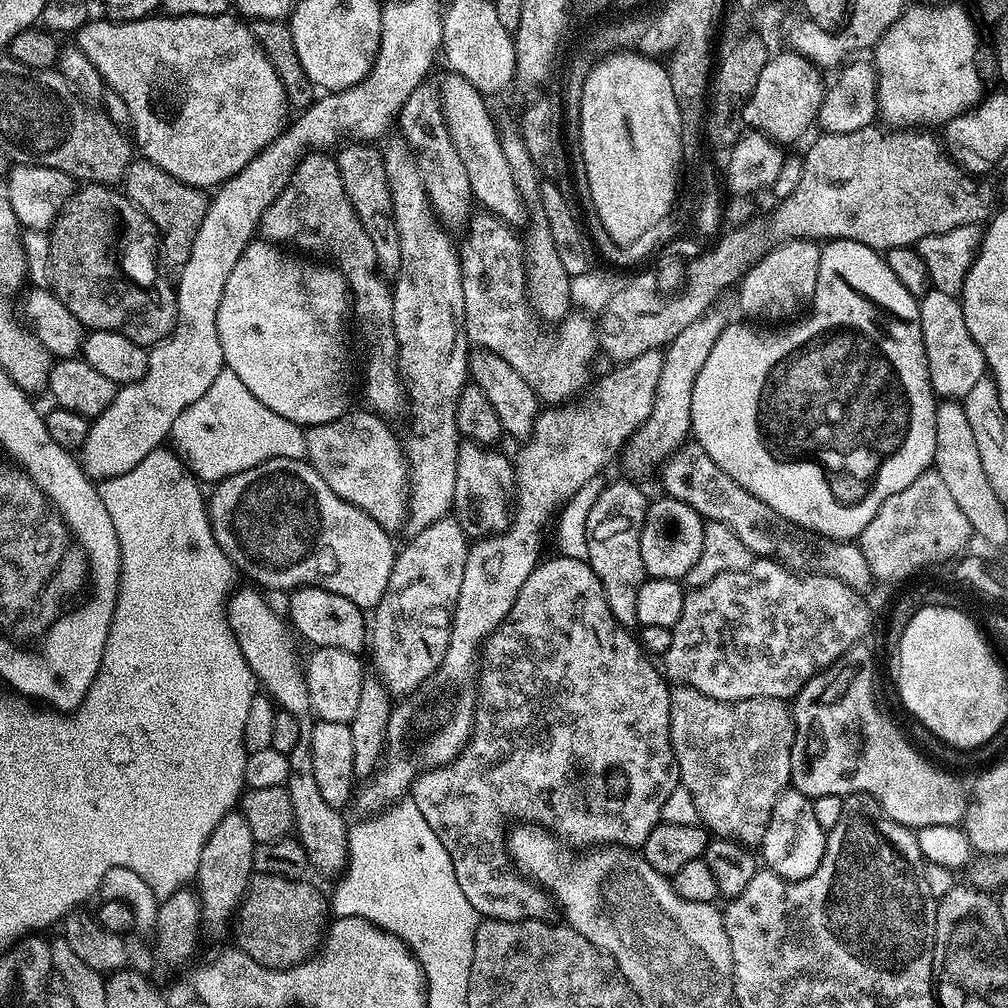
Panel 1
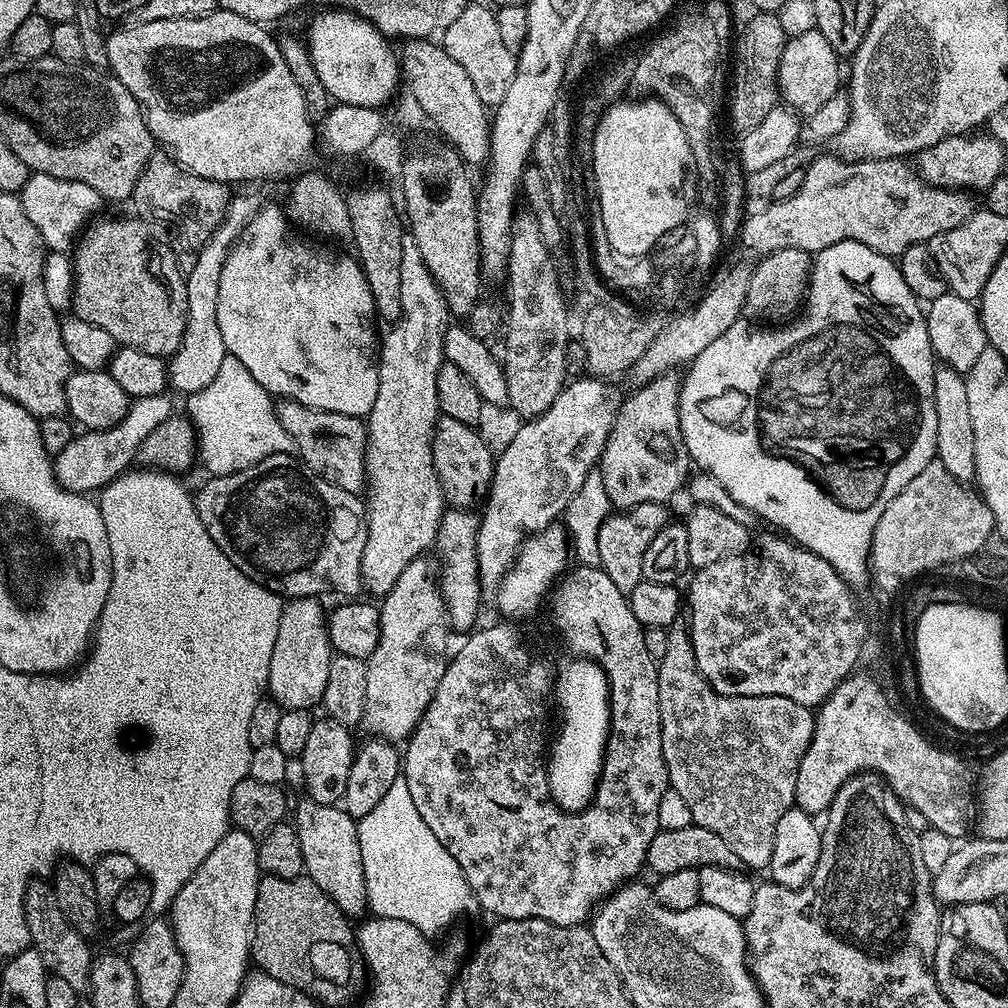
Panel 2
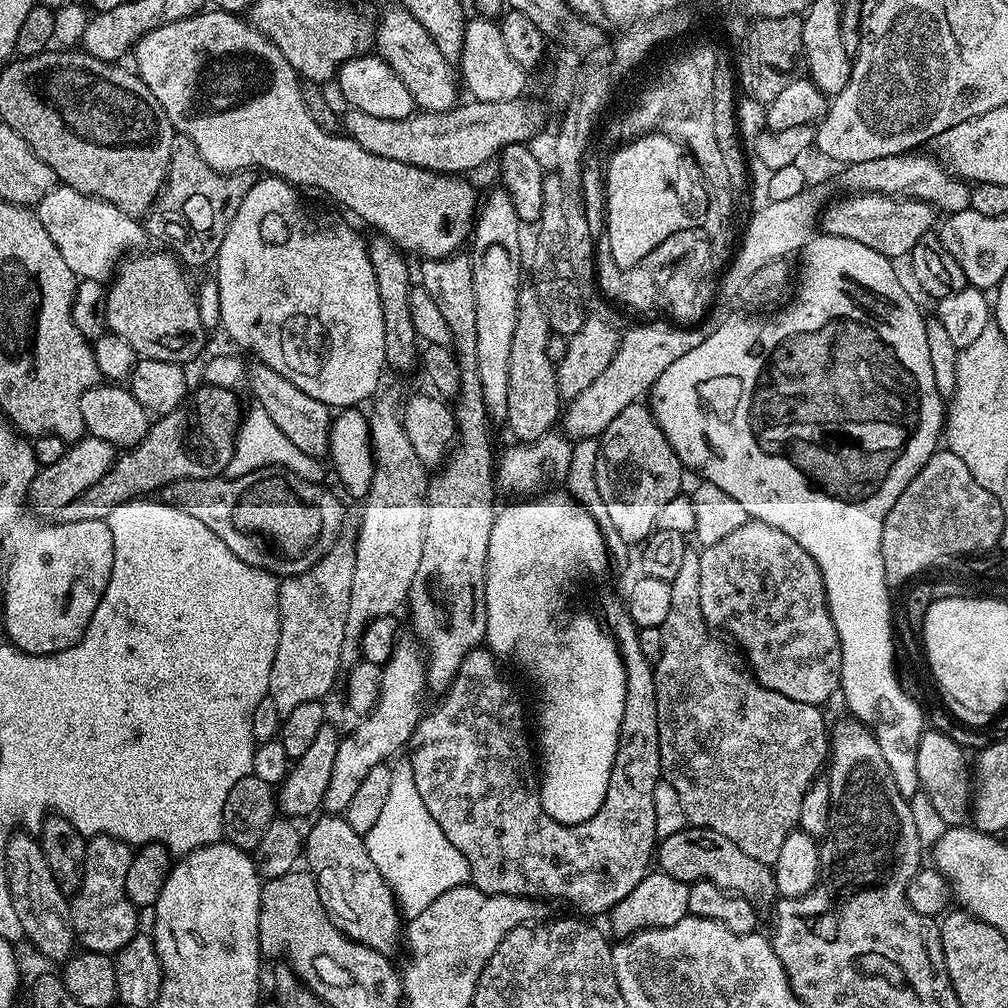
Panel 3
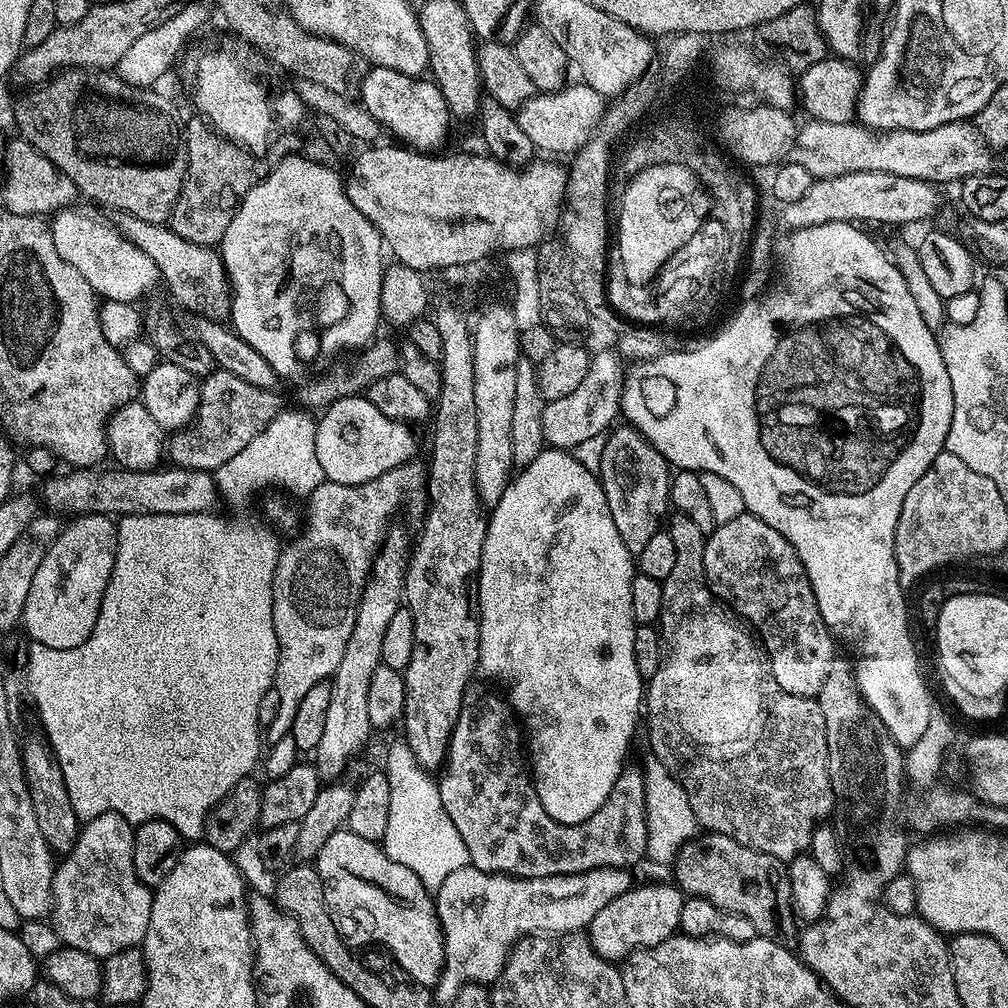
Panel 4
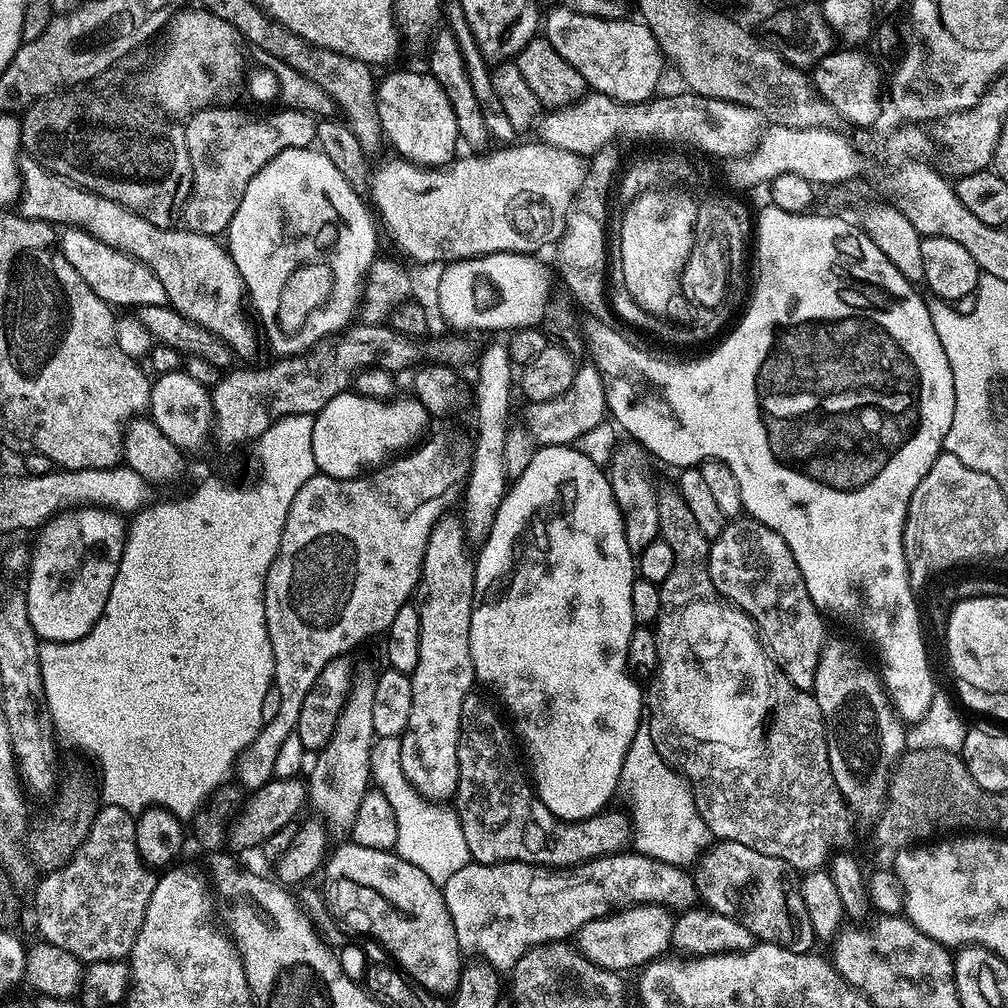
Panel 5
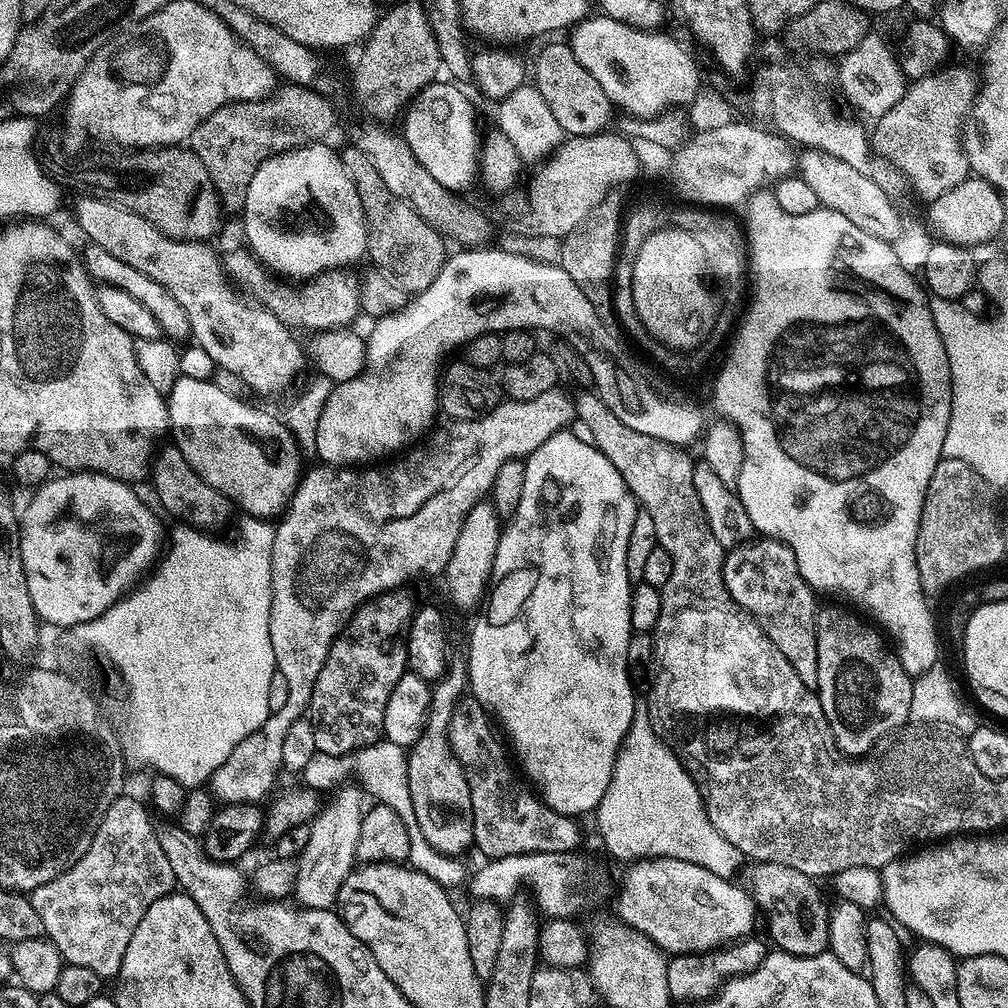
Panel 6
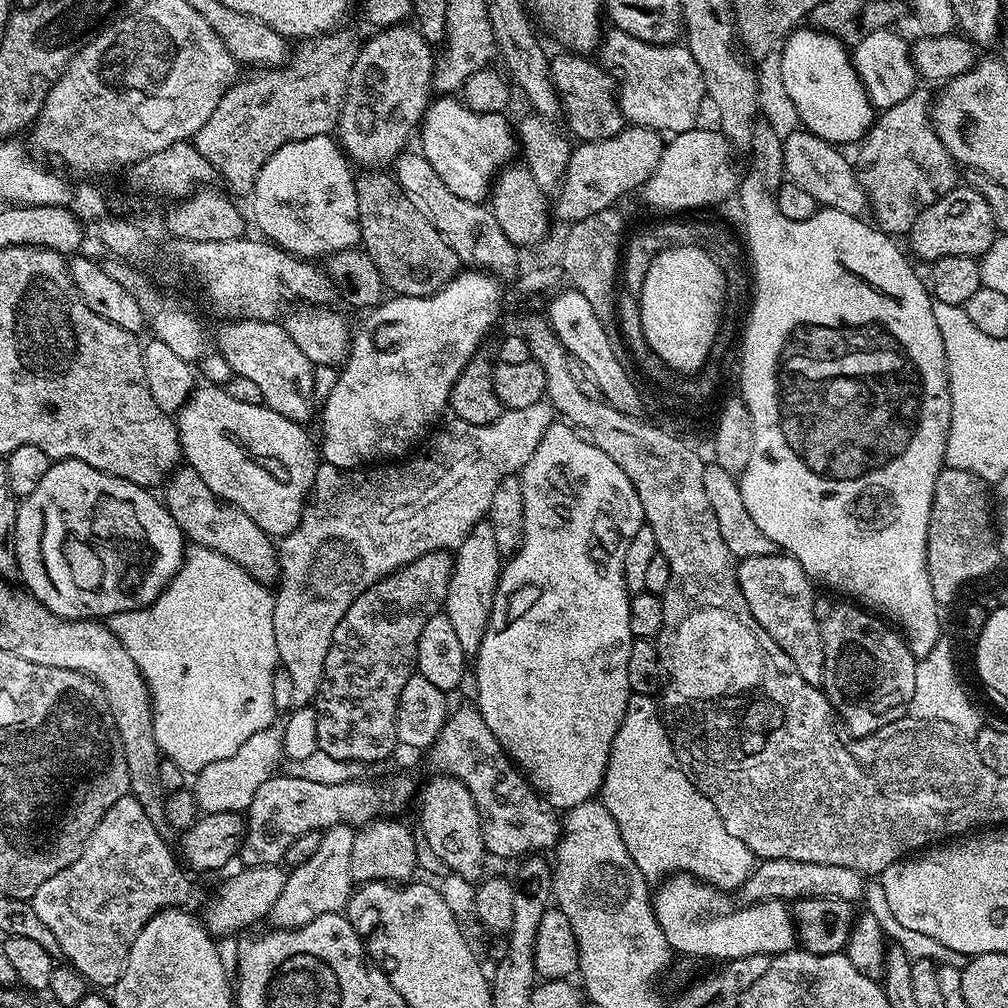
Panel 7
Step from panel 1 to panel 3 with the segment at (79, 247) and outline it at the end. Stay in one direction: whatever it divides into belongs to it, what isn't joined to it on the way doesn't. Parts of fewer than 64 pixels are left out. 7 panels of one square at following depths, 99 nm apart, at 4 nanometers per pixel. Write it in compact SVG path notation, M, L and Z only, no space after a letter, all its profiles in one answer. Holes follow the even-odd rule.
M168 252L140 255L132 254L120 261L106 288L102 320L108 323L111 335L130 342L137 357L188 366L191 360L199 358L206 331L204 319L198 314L193 285L188 285L185 269L173 253L173 257Z

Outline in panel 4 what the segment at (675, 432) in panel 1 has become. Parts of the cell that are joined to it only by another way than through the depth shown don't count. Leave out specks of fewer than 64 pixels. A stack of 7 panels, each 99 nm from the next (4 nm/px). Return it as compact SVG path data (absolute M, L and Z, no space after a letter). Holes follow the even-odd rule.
M631 426L620 427L613 427L607 433L598 475L610 506L610 518L614 518L614 526L622 537L622 543L626 550L639 554L649 544L650 538L661 531L669 515L673 477L668 461L641 432Z

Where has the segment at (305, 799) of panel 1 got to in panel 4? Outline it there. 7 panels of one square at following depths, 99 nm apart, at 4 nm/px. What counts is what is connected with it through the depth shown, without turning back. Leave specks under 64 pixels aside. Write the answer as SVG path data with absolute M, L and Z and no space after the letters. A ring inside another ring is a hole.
M347 830L330 834L314 867L325 886L328 911L341 929L352 928L352 936L360 944L377 940L382 947L389 948L395 964L418 983L434 986L440 981L444 935L436 918L436 901L412 870L394 862L377 841L358 838L358 834Z

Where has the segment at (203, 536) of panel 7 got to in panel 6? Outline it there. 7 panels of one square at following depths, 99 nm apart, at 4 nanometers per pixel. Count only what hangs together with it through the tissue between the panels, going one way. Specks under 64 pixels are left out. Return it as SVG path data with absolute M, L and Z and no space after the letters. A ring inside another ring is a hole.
M171 442L165 444L165 448L161 447L150 460L150 481L156 487L161 506L173 516L173 521L187 522L202 530L215 529L215 524L227 518L230 501L196 473L194 466L182 458L182 450L178 450Z

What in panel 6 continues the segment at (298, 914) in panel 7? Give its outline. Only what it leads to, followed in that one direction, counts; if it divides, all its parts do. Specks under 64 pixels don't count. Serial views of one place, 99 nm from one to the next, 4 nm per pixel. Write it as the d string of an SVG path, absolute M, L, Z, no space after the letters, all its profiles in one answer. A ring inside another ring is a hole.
M355 783L347 784L337 787L329 795L333 796L328 805L323 805L310 821L310 842L306 842L306 850L298 857L300 870L294 893L305 908L332 908L342 882L357 867L358 833L362 831L366 796Z

